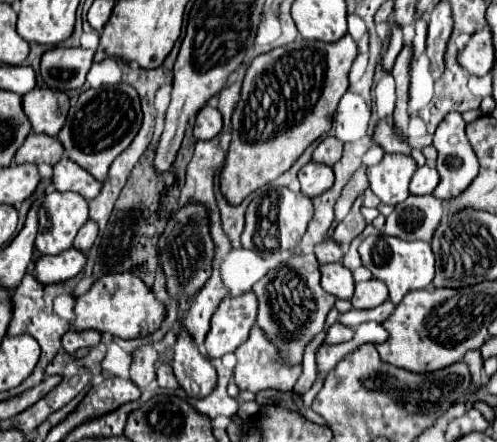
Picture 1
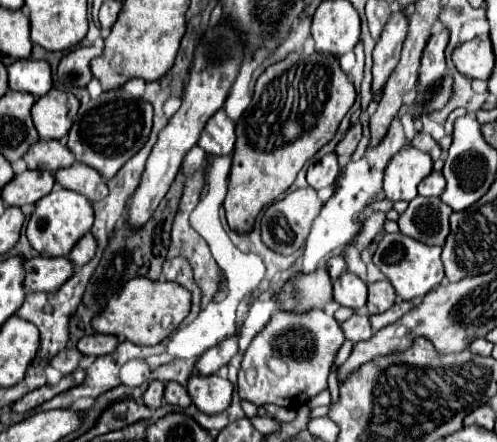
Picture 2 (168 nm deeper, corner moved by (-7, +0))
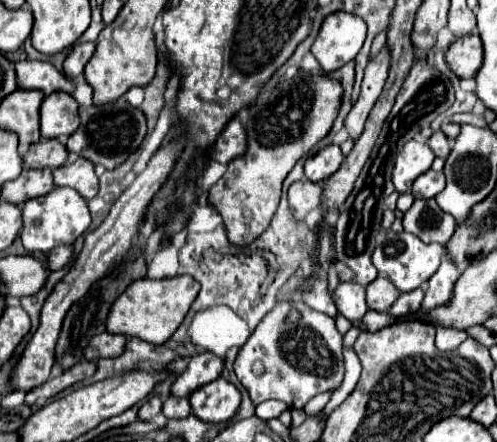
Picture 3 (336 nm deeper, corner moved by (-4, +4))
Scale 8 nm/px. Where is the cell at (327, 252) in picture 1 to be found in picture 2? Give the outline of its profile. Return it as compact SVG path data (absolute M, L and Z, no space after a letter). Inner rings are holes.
M330 257L328 259L328 275L332 279L338 279L346 271L346 261L344 257Z

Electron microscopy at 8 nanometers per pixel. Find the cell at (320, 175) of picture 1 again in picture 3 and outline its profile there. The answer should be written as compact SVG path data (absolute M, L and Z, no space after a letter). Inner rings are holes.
M329 145L305 161L305 175L309 181L315 183L325 181L339 169L341 161L343 161L341 149L337 145Z

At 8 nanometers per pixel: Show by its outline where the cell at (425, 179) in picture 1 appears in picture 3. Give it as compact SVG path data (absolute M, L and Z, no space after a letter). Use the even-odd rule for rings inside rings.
M429 169L425 175L417 177L417 181L413 183L413 197L431 199L443 189L445 189L445 175L441 171Z

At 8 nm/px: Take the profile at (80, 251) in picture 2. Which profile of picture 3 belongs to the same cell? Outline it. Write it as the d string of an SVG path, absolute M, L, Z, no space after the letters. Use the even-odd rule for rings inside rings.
M61 245L61 247L53 249L53 251L49 251L47 255L49 255L49 267L51 267L53 271L63 269L63 267L69 265L71 259L73 259L73 245Z

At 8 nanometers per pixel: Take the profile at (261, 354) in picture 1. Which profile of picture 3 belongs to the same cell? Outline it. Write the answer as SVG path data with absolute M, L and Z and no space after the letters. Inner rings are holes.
M283 301L269 311L235 359L235 375L251 393L253 405L267 399L279 399L289 407L301 409L317 393L337 389L343 381L343 335L335 327L335 319L313 311L303 301ZM289 309L301 313L297 325L289 325Z

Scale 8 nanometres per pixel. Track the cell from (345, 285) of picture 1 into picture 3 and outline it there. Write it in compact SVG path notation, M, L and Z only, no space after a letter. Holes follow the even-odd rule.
M355 281L339 283L333 293L333 301L335 301L339 313L345 315L351 323L359 321L369 309L365 303L365 287L357 285Z

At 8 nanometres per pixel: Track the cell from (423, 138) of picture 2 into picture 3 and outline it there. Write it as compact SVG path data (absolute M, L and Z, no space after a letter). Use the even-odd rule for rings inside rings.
M435 131L429 137L429 147L435 153L435 157L441 157L441 159L445 159L449 155L449 151L451 151L451 147L447 145L447 137L441 131Z

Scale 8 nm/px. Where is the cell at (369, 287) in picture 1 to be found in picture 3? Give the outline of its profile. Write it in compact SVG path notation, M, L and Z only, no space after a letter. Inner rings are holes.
M377 277L375 281L371 281L367 285L367 305L369 305L369 309L379 311L379 313L387 311L399 295L401 293L387 277Z

